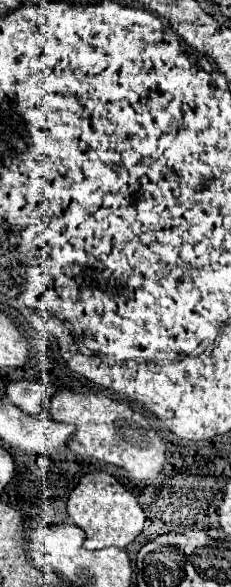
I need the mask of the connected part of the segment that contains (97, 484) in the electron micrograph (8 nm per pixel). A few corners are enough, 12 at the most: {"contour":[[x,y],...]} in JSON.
{"contour":[[108,472],[80,478],[68,516],[84,548],[126,548],[146,514]]}

